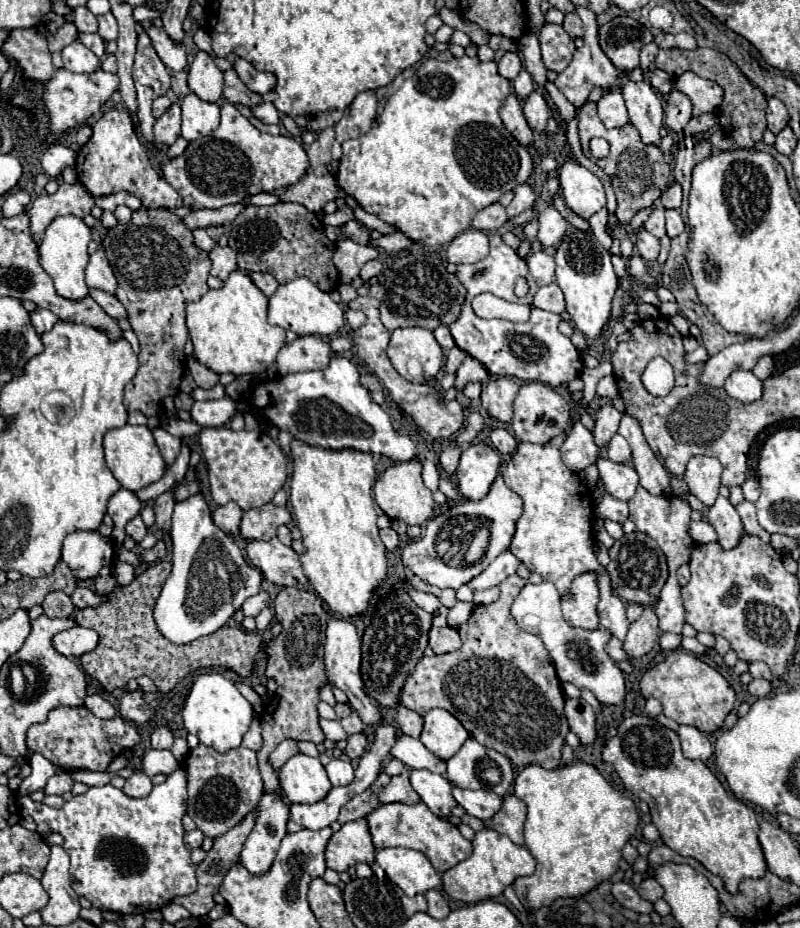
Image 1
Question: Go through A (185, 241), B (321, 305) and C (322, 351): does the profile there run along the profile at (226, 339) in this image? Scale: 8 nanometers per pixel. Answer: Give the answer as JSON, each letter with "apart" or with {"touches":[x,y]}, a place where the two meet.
{"A":{"touches":[186,313]},"B":{"touches":[269,322]},"C":{"touches":[277,354]}}

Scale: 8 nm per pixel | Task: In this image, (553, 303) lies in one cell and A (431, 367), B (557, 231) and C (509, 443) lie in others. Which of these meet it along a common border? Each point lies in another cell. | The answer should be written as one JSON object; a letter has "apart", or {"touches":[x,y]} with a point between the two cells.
{"A":"apart","B":"apart","C":"apart"}

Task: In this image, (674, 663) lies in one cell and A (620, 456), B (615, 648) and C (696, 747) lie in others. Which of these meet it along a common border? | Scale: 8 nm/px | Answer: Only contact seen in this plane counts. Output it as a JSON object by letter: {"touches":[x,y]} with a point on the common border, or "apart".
{"A":"apart","B":"apart","C":{"touches":[697,728]}}

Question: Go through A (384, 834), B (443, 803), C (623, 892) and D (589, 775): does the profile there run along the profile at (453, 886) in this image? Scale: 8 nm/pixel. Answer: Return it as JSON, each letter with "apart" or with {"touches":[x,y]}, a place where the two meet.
{"A":{"touches":[460,860]},"B":"apart","C":"apart","D":{"touches":[534,866]}}

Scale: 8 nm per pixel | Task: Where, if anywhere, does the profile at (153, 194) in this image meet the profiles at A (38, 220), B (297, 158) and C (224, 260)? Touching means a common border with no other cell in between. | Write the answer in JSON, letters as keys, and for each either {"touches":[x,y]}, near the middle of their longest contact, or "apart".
{"A":{"touches":[87,190]},"B":{"touches":[174,188]},"C":"apart"}

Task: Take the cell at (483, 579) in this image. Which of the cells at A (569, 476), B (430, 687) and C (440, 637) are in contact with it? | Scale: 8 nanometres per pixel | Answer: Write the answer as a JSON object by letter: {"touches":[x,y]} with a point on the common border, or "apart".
{"A":{"touches":[515,556]},"B":{"touches":[506,578]},"C":"apart"}

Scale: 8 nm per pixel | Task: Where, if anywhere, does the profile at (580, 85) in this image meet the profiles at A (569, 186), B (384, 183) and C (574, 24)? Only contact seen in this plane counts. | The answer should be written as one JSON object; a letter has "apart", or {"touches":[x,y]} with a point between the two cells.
{"A":"apart","B":"apart","C":{"touches":[581,22]}}

